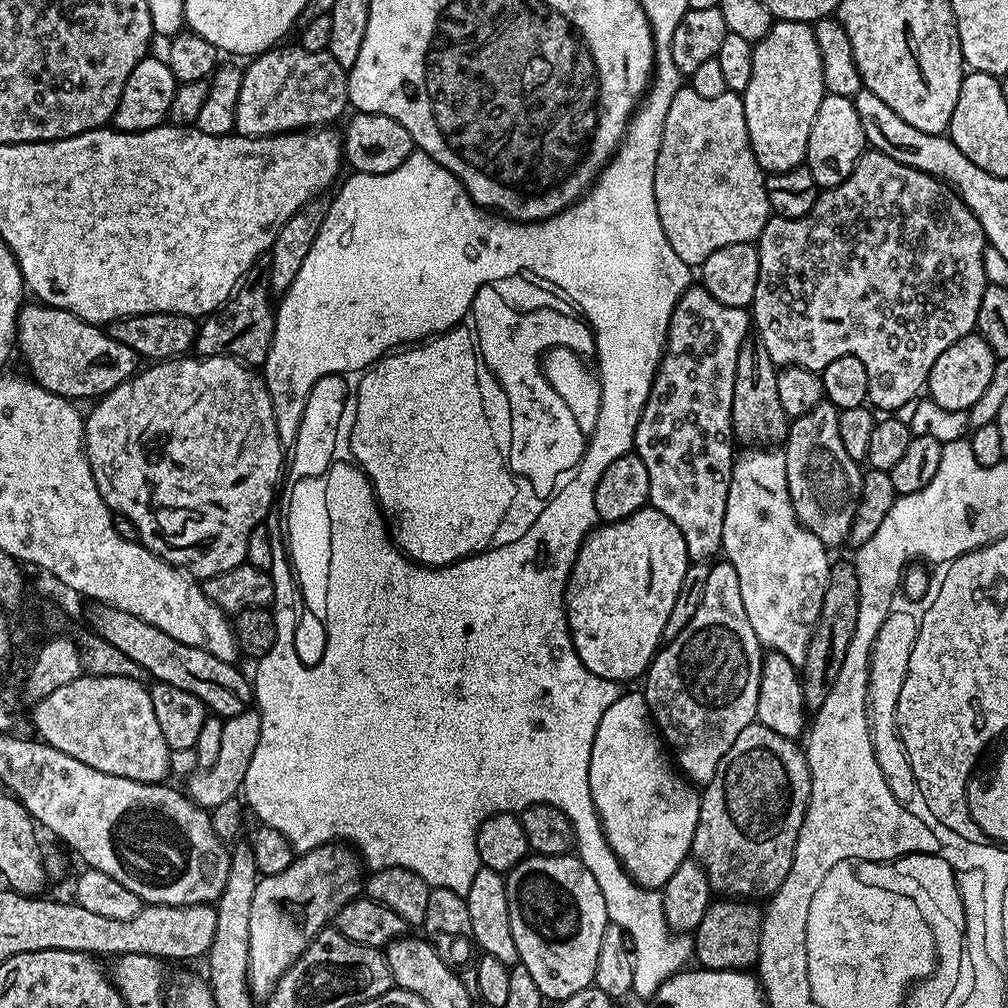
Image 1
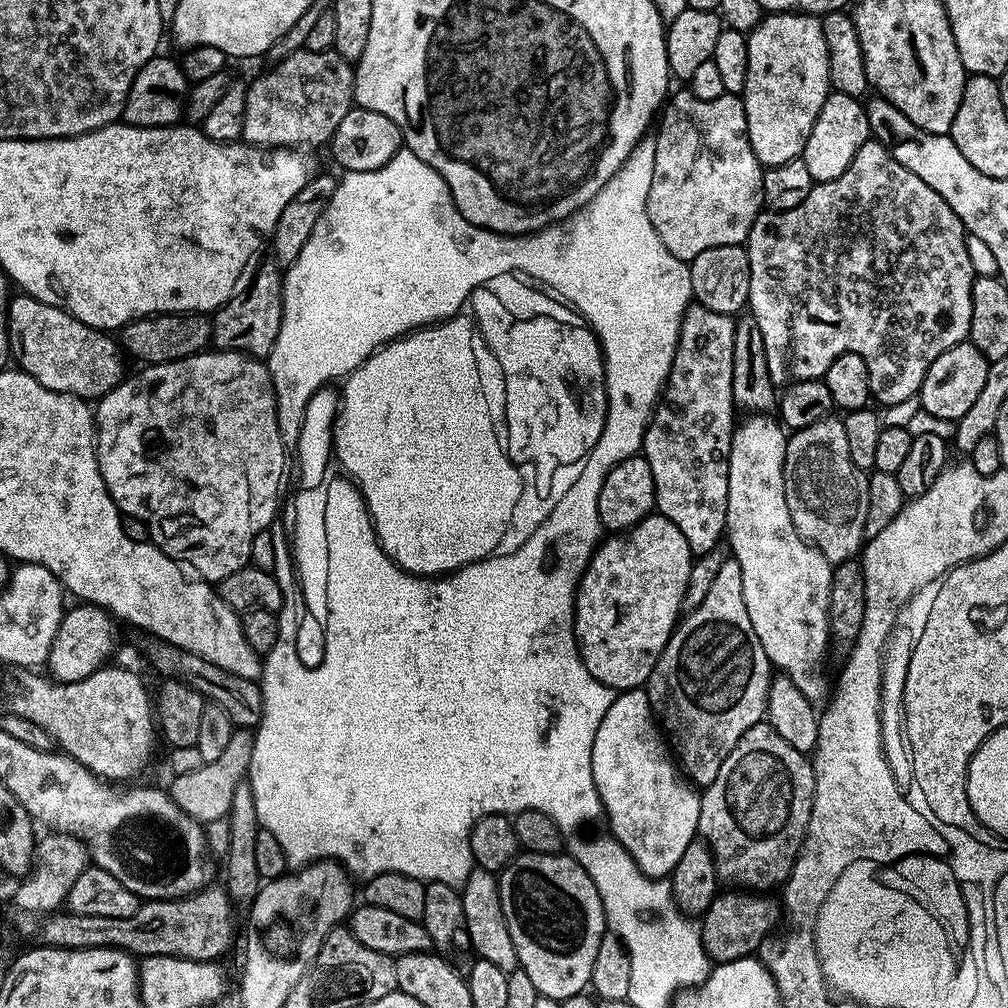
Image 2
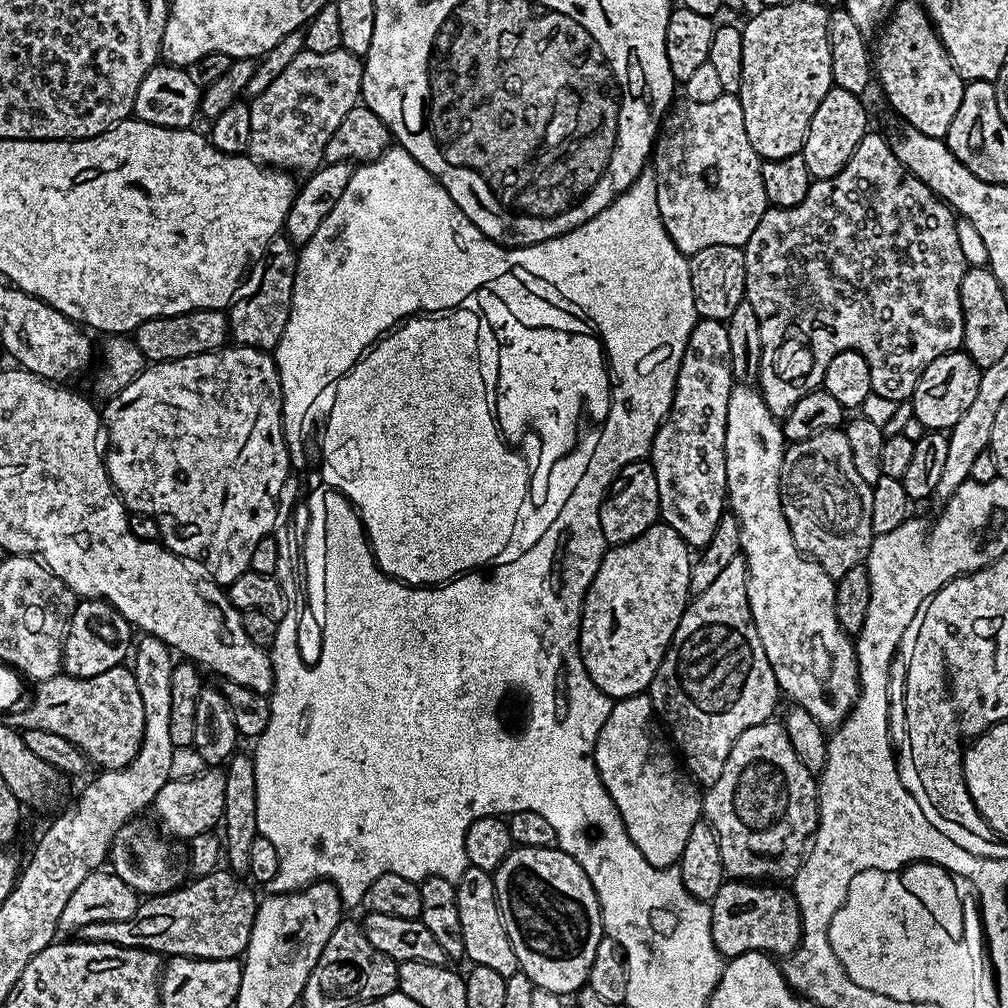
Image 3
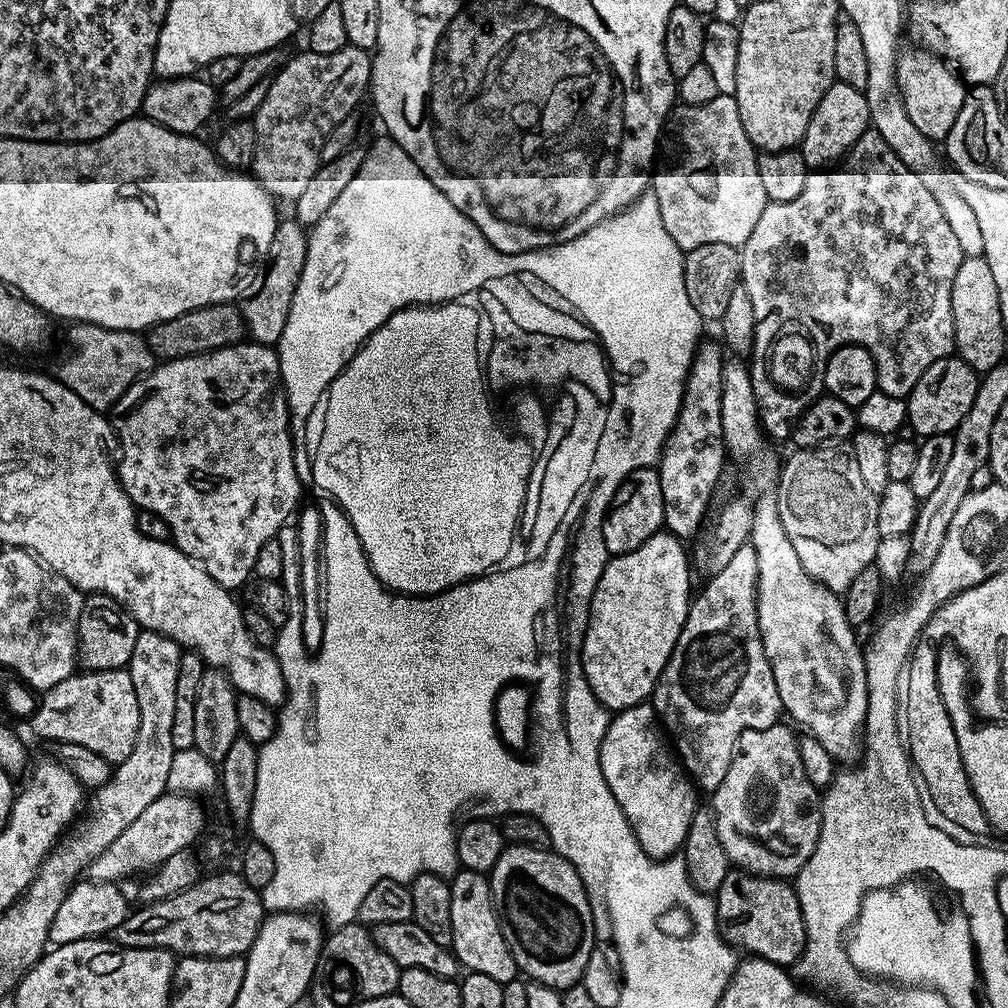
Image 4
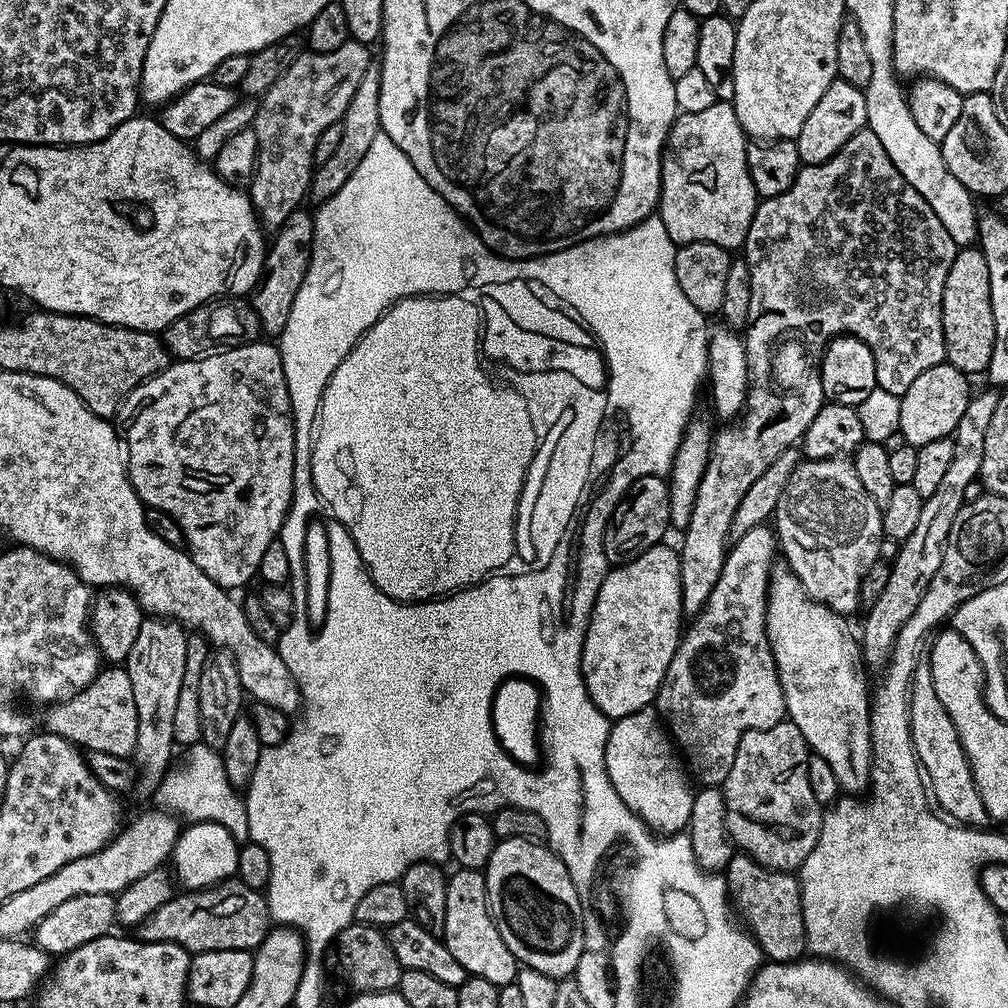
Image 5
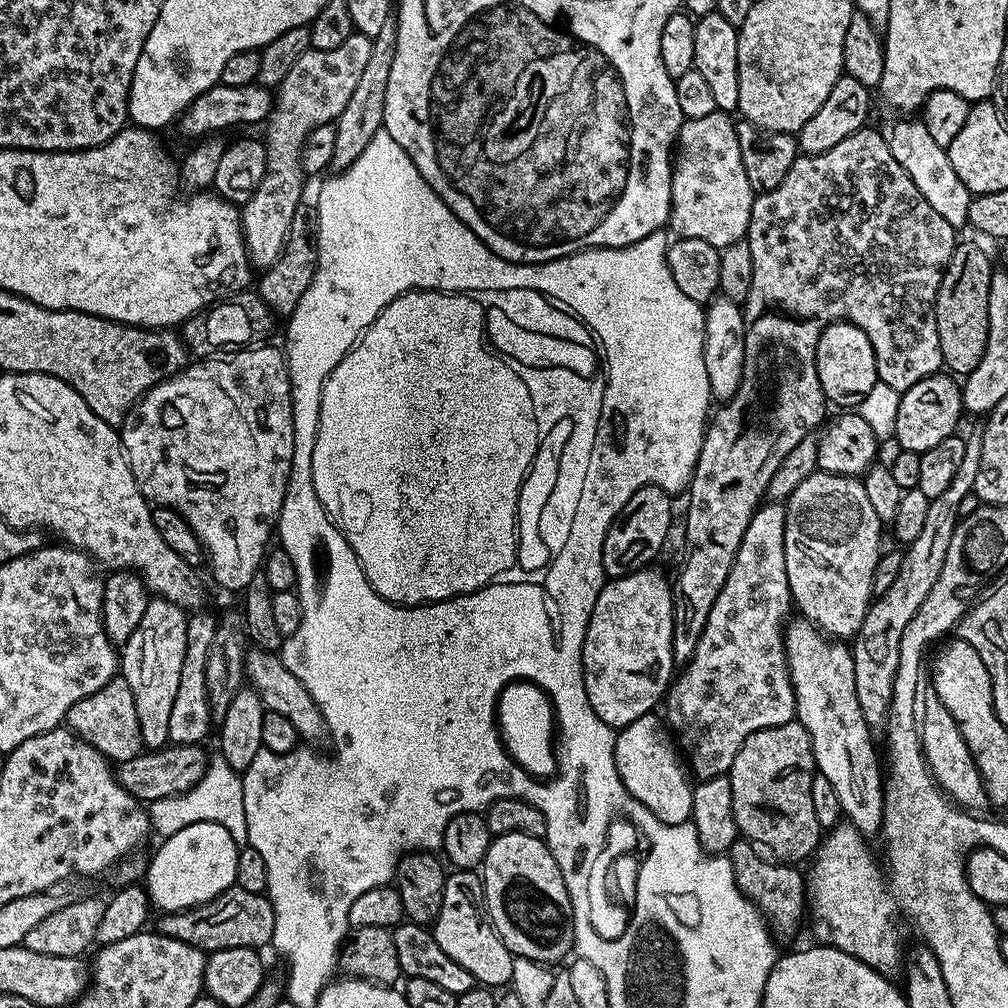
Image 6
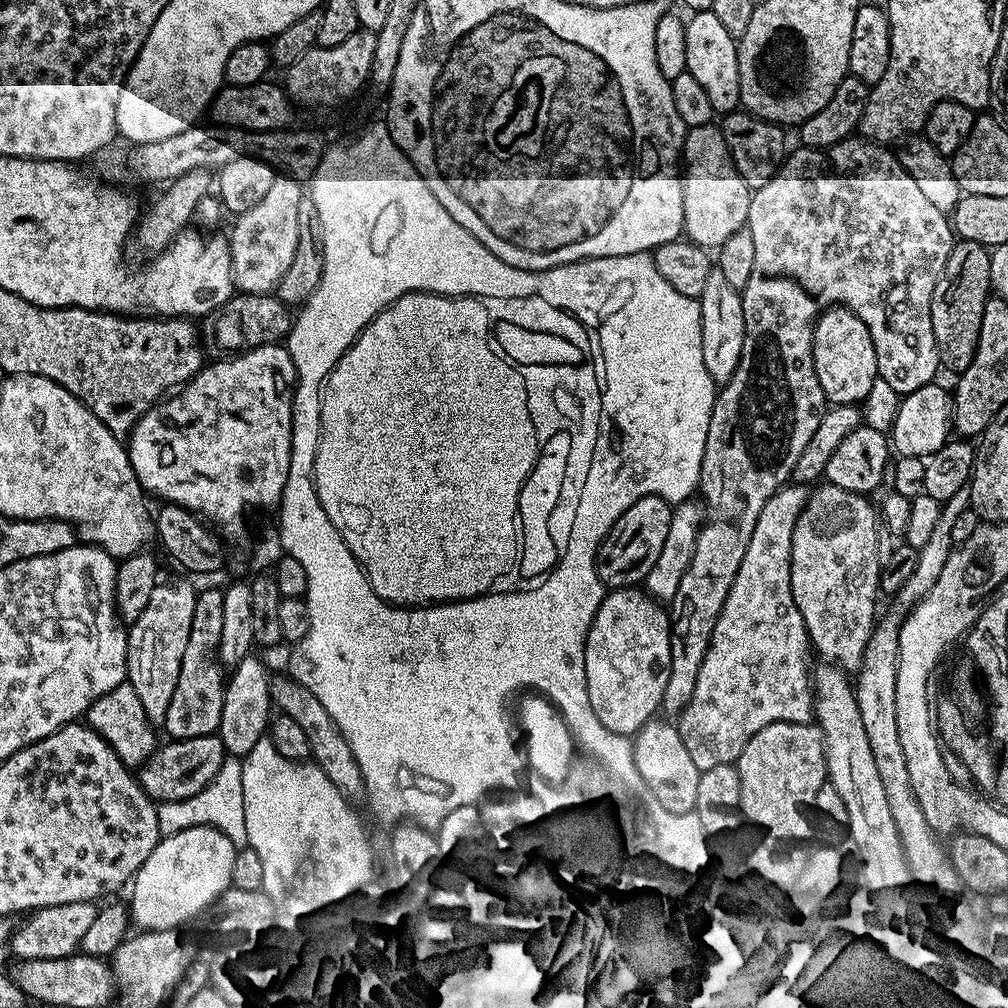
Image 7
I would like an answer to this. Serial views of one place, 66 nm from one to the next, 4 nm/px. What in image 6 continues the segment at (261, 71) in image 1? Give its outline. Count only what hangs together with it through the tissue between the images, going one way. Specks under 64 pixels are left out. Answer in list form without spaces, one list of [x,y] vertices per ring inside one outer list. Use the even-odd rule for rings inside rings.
[[[353,34],[346,38],[346,42],[342,42],[342,46],[338,46],[338,50],[318,50],[311,47],[306,54],[302,54],[302,58],[298,58],[298,62],[294,62],[290,74],[286,74],[279,88],[275,89],[272,113],[268,115],[266,127],[263,129],[264,136],[262,135],[262,143],[266,150],[266,174],[240,212],[240,228],[244,232],[244,245],[253,269],[265,270],[274,262],[278,262],[286,246],[286,238],[290,234],[294,210],[298,210],[298,206],[305,199],[306,177],[302,166],[302,146],[315,128],[333,123],[342,114],[346,102],[350,102],[350,94],[354,94],[354,86],[358,86],[366,61],[370,59],[372,42],[373,37]]]

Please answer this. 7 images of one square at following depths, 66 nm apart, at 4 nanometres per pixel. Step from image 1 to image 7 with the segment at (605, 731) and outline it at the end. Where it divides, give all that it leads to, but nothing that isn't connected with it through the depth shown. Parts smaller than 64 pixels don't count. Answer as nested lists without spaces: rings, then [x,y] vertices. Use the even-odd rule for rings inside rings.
[[[653,718],[640,727],[630,744],[632,761],[642,782],[648,787],[648,793],[666,811],[674,814],[693,811],[701,772],[698,766],[694,766],[686,746],[682,746],[679,727],[675,723],[666,724],[660,719]]]

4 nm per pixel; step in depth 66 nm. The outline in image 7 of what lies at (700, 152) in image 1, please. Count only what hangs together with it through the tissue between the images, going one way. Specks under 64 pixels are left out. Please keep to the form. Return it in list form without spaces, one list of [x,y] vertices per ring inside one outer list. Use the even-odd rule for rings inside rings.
[[[715,123],[688,128],[682,153],[682,218],[683,235],[699,248],[715,250],[748,223],[752,192],[738,174],[724,141],[723,131]]]

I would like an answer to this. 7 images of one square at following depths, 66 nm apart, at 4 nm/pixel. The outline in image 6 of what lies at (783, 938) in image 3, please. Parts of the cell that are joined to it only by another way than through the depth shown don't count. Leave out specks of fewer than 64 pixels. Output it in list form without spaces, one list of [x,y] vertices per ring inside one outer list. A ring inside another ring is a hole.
[[[737,838],[730,849],[730,859],[732,869],[734,870],[734,878],[736,885],[740,887],[740,893],[746,897],[750,903],[755,906],[760,915],[764,917],[769,929],[777,937],[792,936],[800,928],[800,919],[806,916],[806,876],[799,872],[799,867],[793,866],[788,862],[777,862],[775,859],[769,858],[761,852],[757,845],[753,844],[747,838]]]

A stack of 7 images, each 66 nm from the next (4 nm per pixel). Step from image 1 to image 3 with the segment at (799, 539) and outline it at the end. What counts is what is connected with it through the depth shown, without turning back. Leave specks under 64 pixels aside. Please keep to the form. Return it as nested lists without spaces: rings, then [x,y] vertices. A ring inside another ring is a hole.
[[[736,384],[730,394],[730,406],[726,406],[726,486],[728,487],[727,503],[730,505],[731,515],[735,516],[740,524],[740,551],[748,567],[748,601],[750,602],[750,614],[754,618],[754,626],[758,630],[758,638],[762,638],[762,650],[766,650],[766,658],[770,658],[770,670],[774,670],[776,685],[781,693],[792,699],[791,703],[797,708],[806,710],[810,718],[817,720],[825,730],[831,730],[841,724],[848,717],[849,710],[860,697],[860,679],[858,678],[858,662],[856,661],[856,645],[853,637],[842,630],[836,613],[836,580],[817,564],[801,552],[794,542],[790,526],[783,514],[783,506],[780,501],[780,475],[782,474],[783,456],[786,449],[784,429],[781,421],[773,416],[772,411],[766,406],[759,387],[751,384]]]

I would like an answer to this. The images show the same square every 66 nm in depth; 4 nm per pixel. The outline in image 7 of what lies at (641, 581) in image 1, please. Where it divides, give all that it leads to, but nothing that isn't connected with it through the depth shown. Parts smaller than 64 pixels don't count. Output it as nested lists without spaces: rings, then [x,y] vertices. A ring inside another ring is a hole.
[[[639,587],[609,591],[586,634],[584,661],[590,706],[594,706],[598,722],[615,736],[635,737],[664,703],[666,682],[670,678],[672,625],[669,613],[660,608],[663,607]]]

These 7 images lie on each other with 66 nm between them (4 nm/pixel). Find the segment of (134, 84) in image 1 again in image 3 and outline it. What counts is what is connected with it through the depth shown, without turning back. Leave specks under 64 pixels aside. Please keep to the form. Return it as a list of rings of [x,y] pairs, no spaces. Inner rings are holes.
[[[203,56],[198,62],[189,64],[186,70],[177,68],[175,64],[157,63],[156,67],[146,74],[146,78],[142,78],[142,86],[138,86],[138,94],[134,94],[132,116],[154,126],[193,127],[197,123],[195,120],[198,120],[202,89],[210,86],[210,82],[215,82],[232,62],[231,56],[219,58]]]

